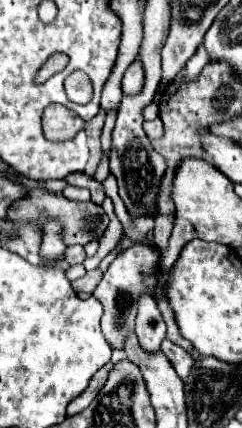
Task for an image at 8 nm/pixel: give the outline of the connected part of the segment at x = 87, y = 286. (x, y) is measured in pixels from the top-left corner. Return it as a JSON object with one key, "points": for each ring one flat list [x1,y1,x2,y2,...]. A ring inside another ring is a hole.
{"points":[[94,269,94,271,88,271,84,277,72,281,72,287,74,287,76,293,82,293,82,291,92,293,94,287,96,287,96,283,100,283,100,279,102,279,102,271]]}

